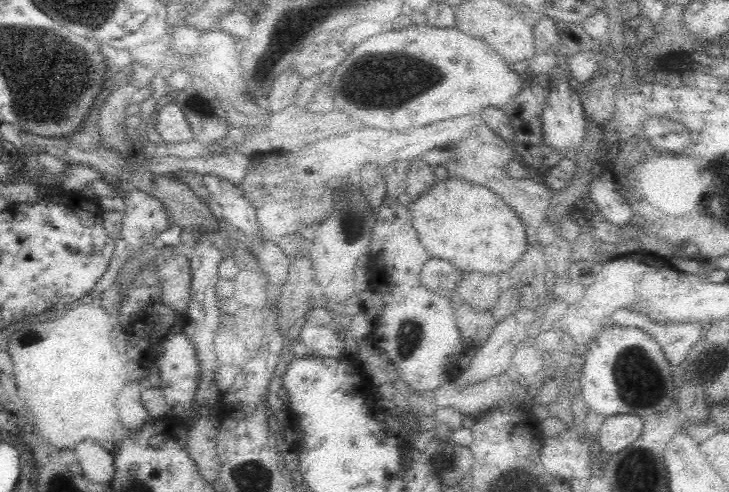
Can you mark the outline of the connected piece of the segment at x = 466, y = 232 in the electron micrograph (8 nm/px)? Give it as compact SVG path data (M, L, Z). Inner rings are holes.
M442 176L430 190L405 203L411 227L430 257L446 259L461 273L470 270L476 276L495 273L504 280L509 268L525 251L525 227L521 219L490 187Z

